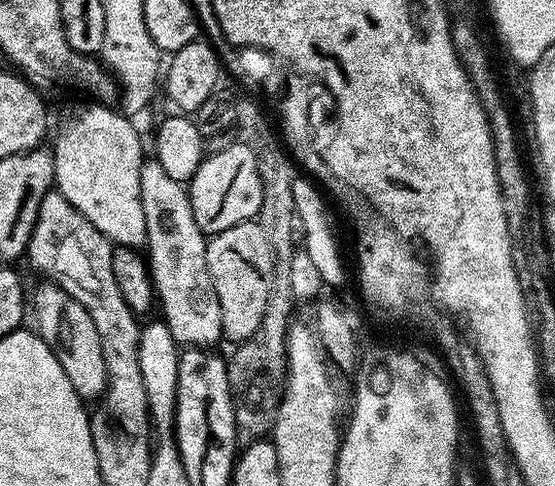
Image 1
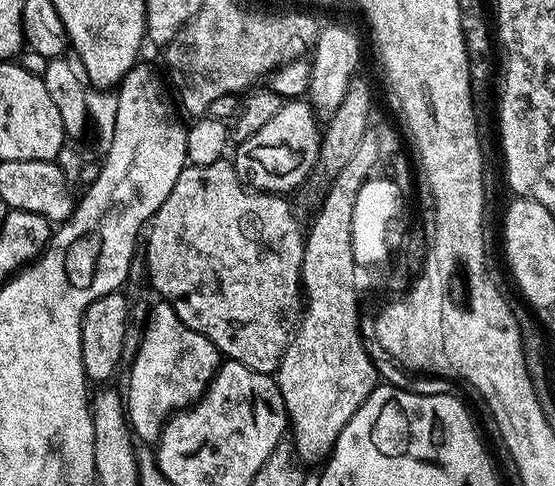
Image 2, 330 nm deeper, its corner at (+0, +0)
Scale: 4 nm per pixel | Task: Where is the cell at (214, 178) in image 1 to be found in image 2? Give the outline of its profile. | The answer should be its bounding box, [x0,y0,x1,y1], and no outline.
[234,98,322,194]

